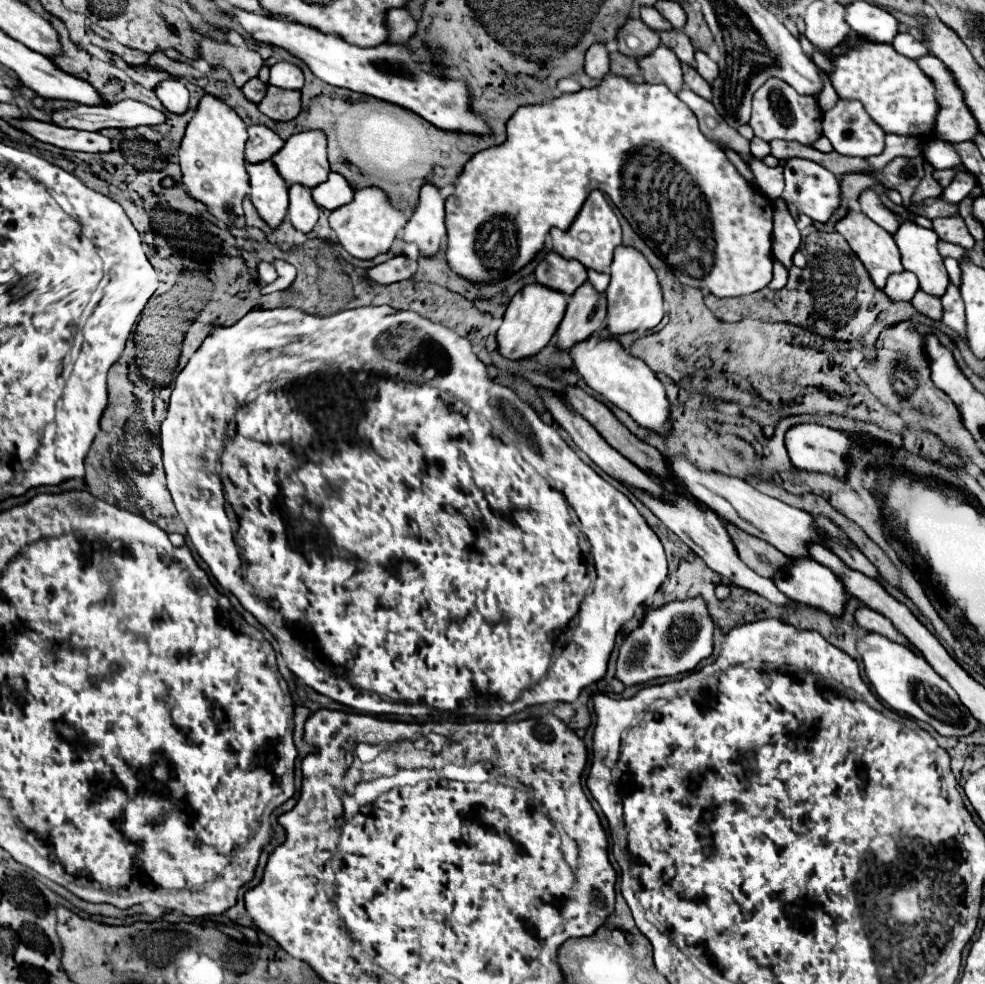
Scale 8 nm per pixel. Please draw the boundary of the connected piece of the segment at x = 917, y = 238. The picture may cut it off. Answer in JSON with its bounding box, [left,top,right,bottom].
[894,221,948,297]

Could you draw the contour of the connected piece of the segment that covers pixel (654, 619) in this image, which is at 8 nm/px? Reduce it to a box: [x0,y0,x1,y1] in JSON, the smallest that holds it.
[618,597,714,685]

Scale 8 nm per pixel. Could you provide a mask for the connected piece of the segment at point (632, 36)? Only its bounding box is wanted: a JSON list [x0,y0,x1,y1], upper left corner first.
[618,19,660,59]

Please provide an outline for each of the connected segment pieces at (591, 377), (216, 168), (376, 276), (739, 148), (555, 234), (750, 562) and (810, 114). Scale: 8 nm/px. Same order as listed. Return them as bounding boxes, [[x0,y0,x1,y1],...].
[[570,339,670,435],[178,93,248,229],[368,255,418,283],[678,89,754,163],[550,191,622,271],[724,523,788,577],[750,79,822,145]]

